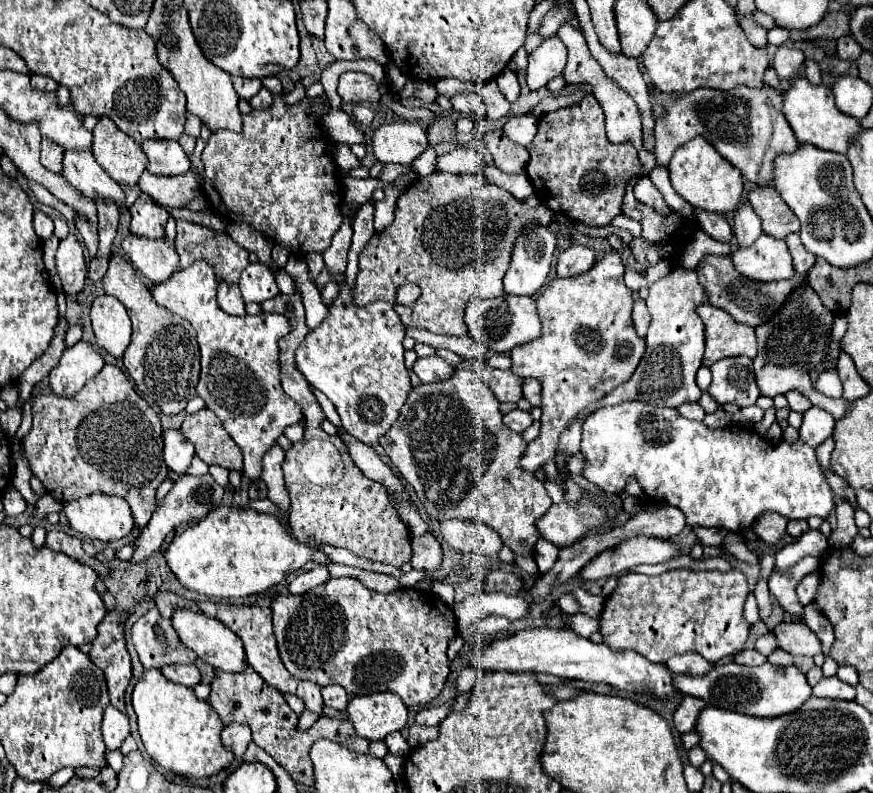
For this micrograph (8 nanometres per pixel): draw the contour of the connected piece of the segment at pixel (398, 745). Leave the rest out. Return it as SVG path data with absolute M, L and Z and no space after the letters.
M393 732L393 734L389 734L389 736L385 738L385 744L387 744L387 748L389 748L391 754L407 756L407 754L411 752L411 746L409 746L409 742L401 736L401 732Z

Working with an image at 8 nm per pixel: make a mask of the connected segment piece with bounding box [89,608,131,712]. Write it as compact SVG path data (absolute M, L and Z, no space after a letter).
M117 608L109 610L97 628L99 636L95 638L91 652L89 652L91 660L103 670L111 704L119 712L125 712L123 696L131 680L131 656L125 648L125 638L123 638L123 628L121 628L125 618L127 616L121 610Z

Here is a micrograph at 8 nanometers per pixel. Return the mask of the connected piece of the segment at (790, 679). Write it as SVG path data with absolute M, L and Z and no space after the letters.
M723 664L711 670L711 674L699 678L675 676L675 686L681 694L689 694L705 700L707 704L739 714L751 714L757 718L779 718L799 710L811 696L811 686L805 674L797 666L773 666L763 664L759 668L749 668L741 664Z

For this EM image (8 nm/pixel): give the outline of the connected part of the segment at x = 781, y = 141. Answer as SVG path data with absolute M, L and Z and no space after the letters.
M737 86L731 90L711 90L711 88L695 88L689 94L683 96L673 96L665 94L659 88L653 88L653 102L663 106L663 116L655 118L655 156L657 164L667 166L673 152L689 142L695 136L701 136L709 140L709 144L735 168L741 170L741 174L757 184L757 186L767 186L771 182L771 162L775 154L779 152L791 152L799 144L795 138L795 132L791 130L785 114L783 114L783 92L771 88L771 86L761 86L761 88L751 88L751 86Z

